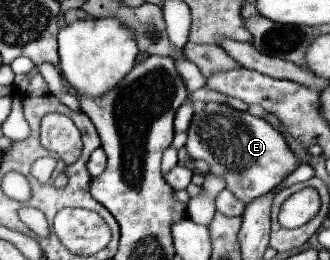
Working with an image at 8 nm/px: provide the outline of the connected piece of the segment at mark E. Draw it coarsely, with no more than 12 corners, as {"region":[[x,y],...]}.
{"region":[[209,102],[187,154],[245,204],[299,162],[267,120]]}

